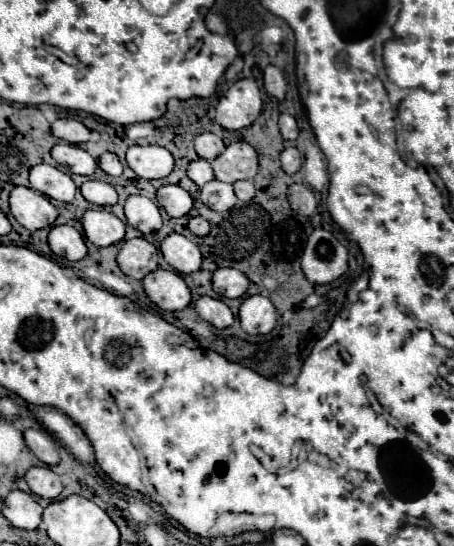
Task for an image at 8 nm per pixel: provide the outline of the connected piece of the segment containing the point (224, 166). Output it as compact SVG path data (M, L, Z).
M243 140L229 144L225 148L225 152L213 160L213 172L215 172L215 178L221 182L233 184L237 180L253 180L257 174L257 152L255 152L255 148Z

